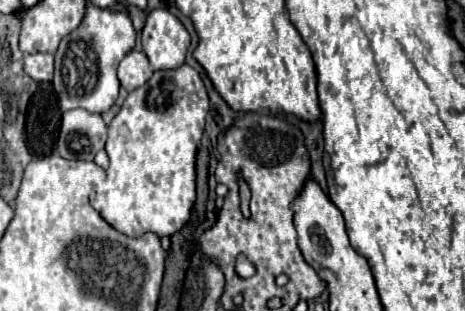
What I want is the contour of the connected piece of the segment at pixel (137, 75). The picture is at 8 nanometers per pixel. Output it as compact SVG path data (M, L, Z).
M130 50L118 66L118 80L122 88L128 92L140 88L152 76L152 66L148 64L148 56L138 50Z

